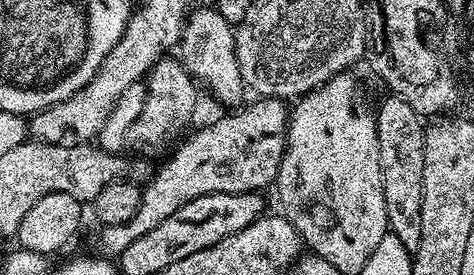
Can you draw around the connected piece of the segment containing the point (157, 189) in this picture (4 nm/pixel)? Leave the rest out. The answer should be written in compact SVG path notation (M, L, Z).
M258 98L255 101L255 104L247 103L238 110L243 112L235 116L222 116L215 124L200 129L163 162L158 173L150 181L145 181L140 206L133 218L120 226L101 229L101 251L107 257L121 256L128 246L132 246L132 242L136 242L136 238L144 238L148 230L156 230L164 218L172 218L180 206L196 198L208 194L261 193L262 188L269 184L271 187L277 181L278 167L286 149L288 104L282 98Z

